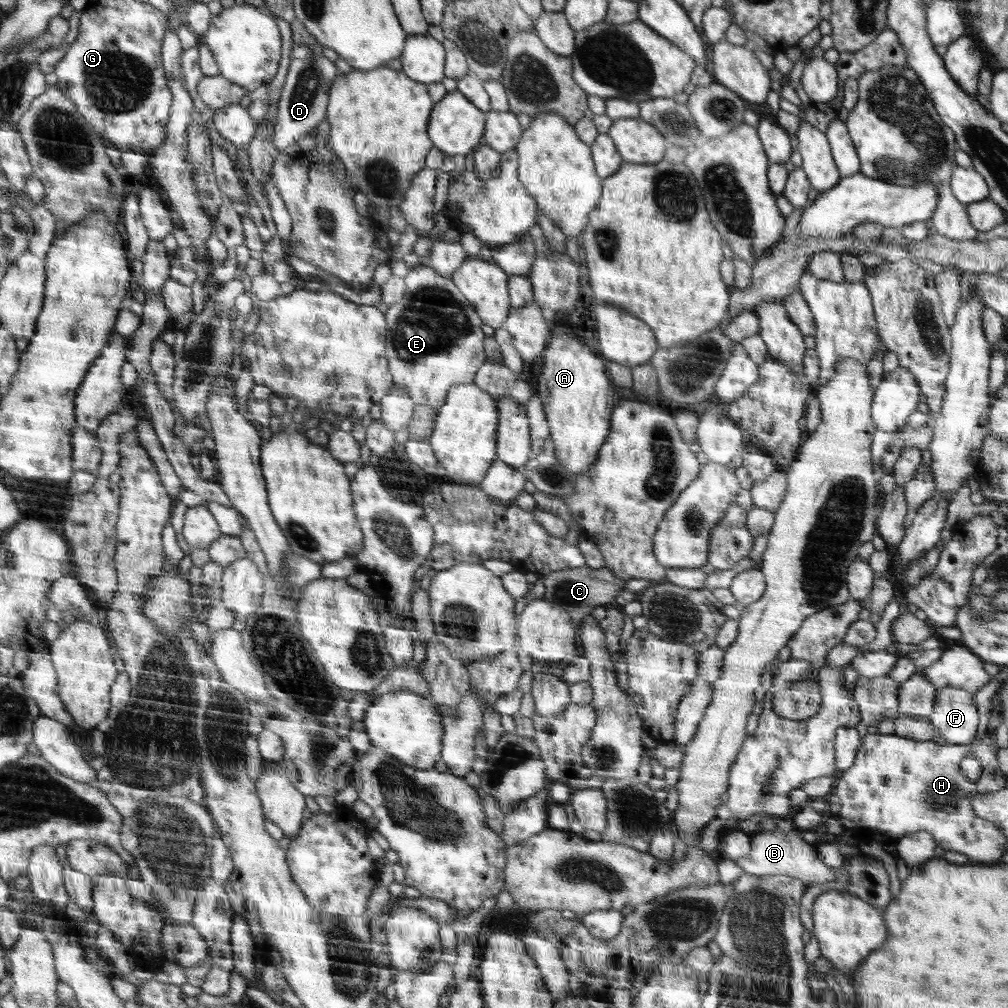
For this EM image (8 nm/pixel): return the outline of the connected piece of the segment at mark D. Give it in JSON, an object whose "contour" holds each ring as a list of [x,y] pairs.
{"contour":[[[294,19],[290,26],[293,42],[291,61],[279,98],[278,117],[273,126],[273,141],[277,152],[282,152],[290,144],[304,136],[311,136],[311,132],[317,130],[320,122],[328,116],[329,92],[338,76],[334,62],[324,57],[324,45],[312,31],[298,19]]]}

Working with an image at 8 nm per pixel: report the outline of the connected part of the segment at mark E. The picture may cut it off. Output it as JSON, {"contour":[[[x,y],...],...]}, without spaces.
{"contour":[[[427,264],[409,268],[404,280],[405,293],[402,300],[386,310],[386,358],[394,383],[400,390],[409,393],[417,405],[427,404],[440,408],[448,398],[446,392],[458,385],[473,383],[482,364],[487,361],[487,356],[484,356],[483,321],[465,295],[458,292],[459,288],[454,281]]]}

